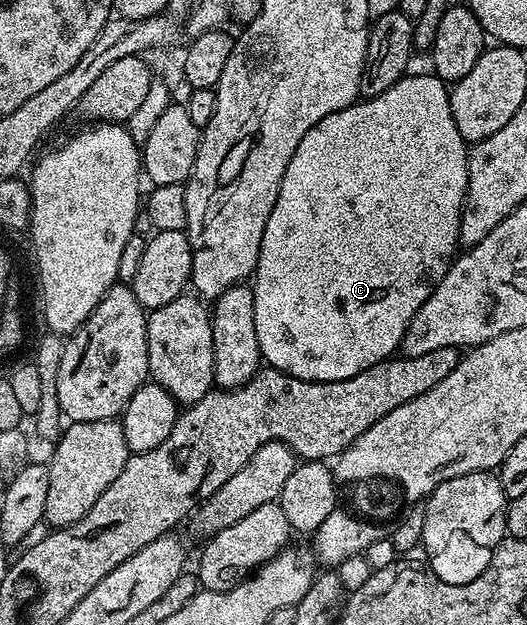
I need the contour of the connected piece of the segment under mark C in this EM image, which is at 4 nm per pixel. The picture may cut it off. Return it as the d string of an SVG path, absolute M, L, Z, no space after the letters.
M430 72L412 74L403 76L399 82L392 84L392 88L388 88L388 92L380 92L380 96L355 101L353 106L345 106L324 116L307 132L304 140L300 140L300 148L296 148L284 172L280 196L276 196L276 208L272 208L272 216L268 216L268 224L264 228L258 268L252 275L256 336L260 340L263 359L275 370L309 382L343 382L378 362L387 361L401 347L412 316L416 316L430 293L438 287L459 249L462 202L466 199L468 184L468 144L456 128L447 83Z

